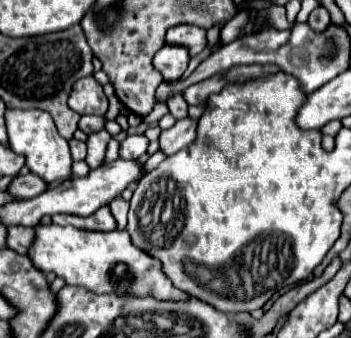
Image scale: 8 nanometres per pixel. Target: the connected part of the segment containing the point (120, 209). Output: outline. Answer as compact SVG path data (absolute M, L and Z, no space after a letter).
M119 198L117 202L111 204L111 212L113 212L115 220L117 220L119 230L123 230L127 226L127 210L129 210L129 202L123 200L123 198Z

